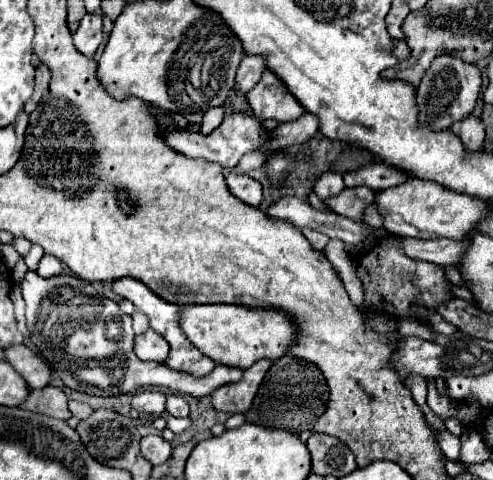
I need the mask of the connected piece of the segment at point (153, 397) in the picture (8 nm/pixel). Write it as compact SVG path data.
M142 391L136 393L132 399L132 407L142 413L160 415L166 409L166 395L160 391Z

